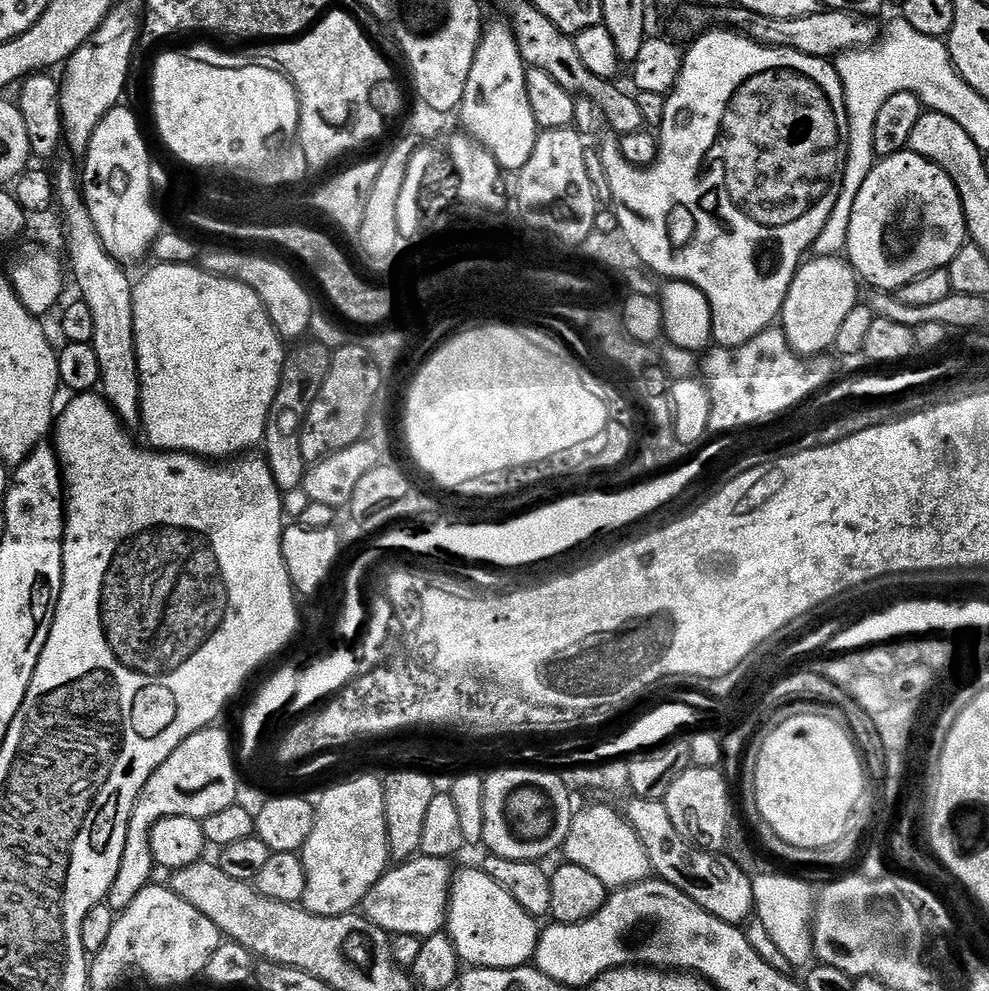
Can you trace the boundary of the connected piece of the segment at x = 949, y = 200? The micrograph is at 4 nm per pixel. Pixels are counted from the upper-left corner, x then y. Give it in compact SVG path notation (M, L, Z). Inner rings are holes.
M892 154L881 159L872 169L865 185L854 202L854 210L847 213L850 218L846 259L856 270L856 275L872 288L884 294L896 294L896 291L907 290L917 282L943 273L954 262L958 250L962 250L969 239L963 204L954 182L938 165L917 159L916 168L908 173L903 172L904 164L900 156Z

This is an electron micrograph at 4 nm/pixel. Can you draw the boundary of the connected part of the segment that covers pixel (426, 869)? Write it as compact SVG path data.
M416 858L403 866L393 867L391 871L382 877L367 901L366 909L368 908L369 918L376 920L377 926L382 931L393 932L396 936L427 938L437 935L446 924L450 889L454 879L453 869L450 870L448 867L447 863L427 858Z

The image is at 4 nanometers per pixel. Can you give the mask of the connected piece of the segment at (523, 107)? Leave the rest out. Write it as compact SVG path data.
M507 23L496 24L492 29L483 33L480 45L474 58L474 66L470 70L470 78L466 82L464 91L464 124L467 135L477 142L481 147L488 149L489 154L496 159L500 168L505 173L519 173L526 162L532 156L535 142L540 133L540 127L534 118L534 112L530 109L529 92L526 90L528 74L526 65L520 57L520 47L516 41L515 34Z

